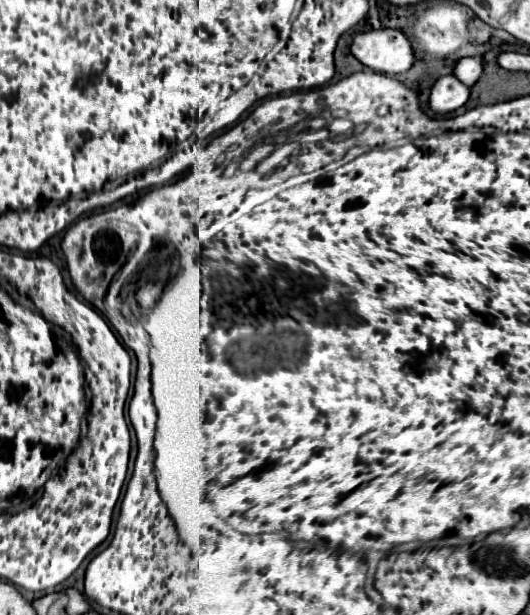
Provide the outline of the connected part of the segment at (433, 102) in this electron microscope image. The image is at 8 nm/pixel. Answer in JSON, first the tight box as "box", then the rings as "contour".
{"box":[429,75,469,113],"contour":[[[453,75],[439,77],[431,87],[429,109],[433,113],[451,113],[469,99],[469,87],[461,85]]]}

